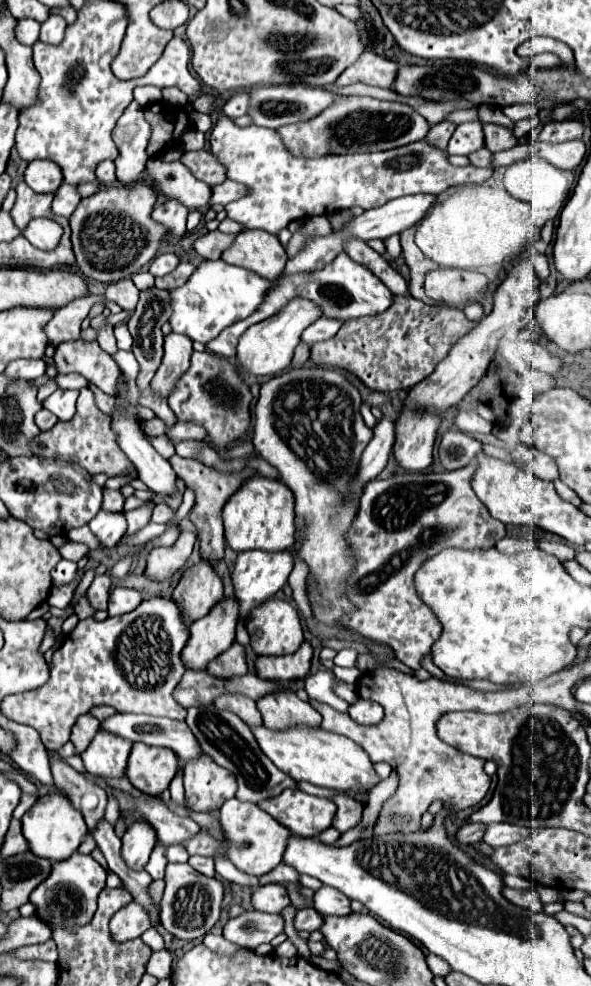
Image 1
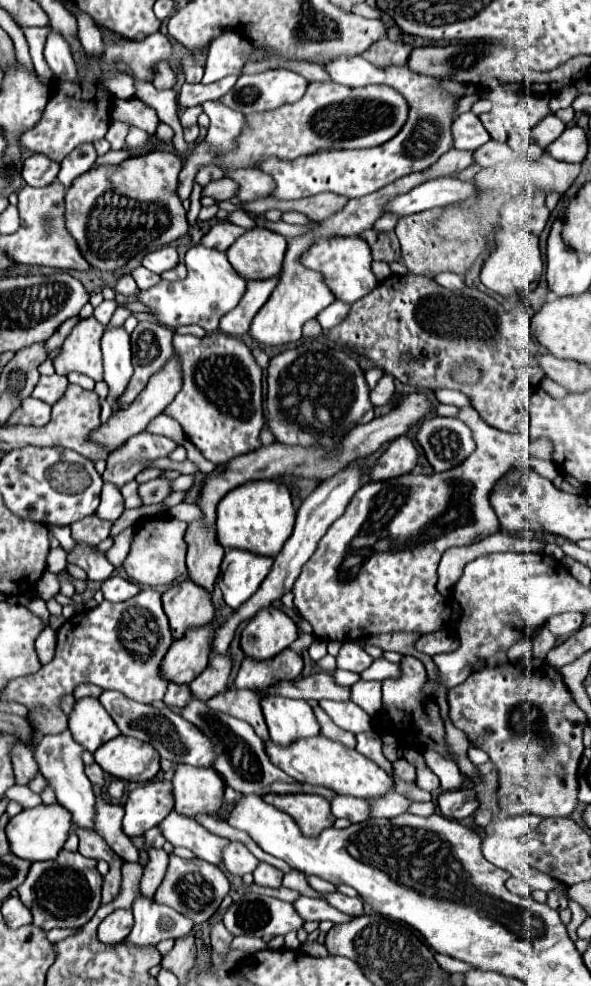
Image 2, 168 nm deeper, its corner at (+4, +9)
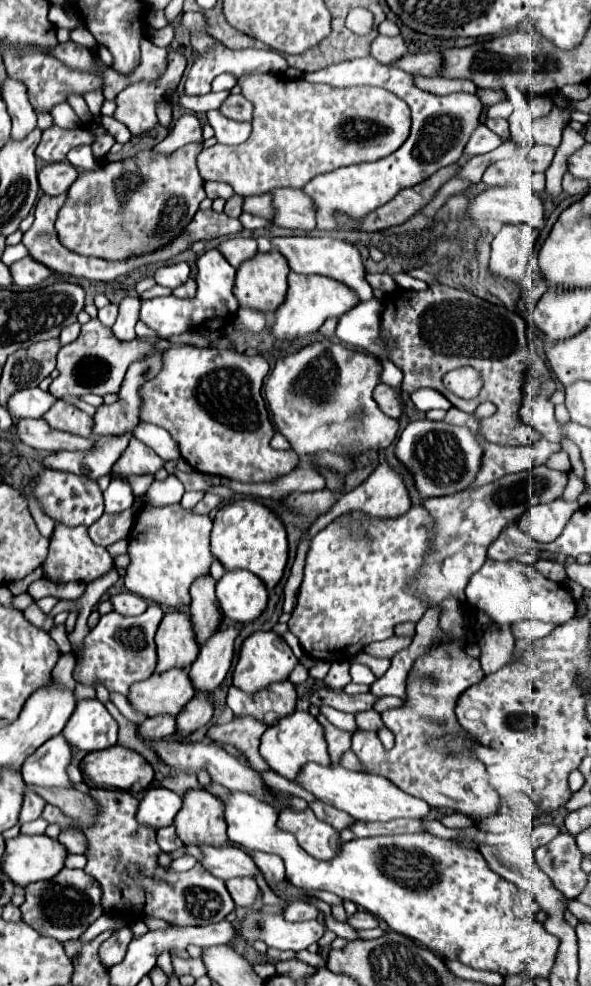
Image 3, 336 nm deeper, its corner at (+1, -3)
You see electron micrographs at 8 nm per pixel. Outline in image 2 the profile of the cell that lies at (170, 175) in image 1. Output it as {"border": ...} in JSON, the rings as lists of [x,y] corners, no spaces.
{"border":[[[219,179],[219,181],[211,181],[207,187],[203,187],[203,195],[213,197],[215,201],[227,201],[235,197],[235,181],[233,179]]]}

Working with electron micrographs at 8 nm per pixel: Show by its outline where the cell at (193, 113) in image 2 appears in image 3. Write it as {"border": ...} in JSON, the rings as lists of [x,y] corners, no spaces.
{"border":[[[230,95],[220,107],[220,113],[234,121],[252,121],[252,111],[254,105],[244,95]]]}

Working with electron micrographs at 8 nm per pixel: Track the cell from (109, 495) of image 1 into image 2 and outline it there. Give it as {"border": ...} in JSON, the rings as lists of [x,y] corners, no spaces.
{"border":[[[139,433],[127,439],[125,445],[109,453],[107,469],[103,473],[103,481],[111,481],[117,487],[133,481],[137,473],[141,473],[151,461],[167,457],[177,445],[161,435],[153,433]]]}

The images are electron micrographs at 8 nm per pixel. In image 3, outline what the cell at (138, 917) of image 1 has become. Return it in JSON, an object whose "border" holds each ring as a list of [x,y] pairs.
{"border":[[[122,927],[122,929],[114,931],[112,937],[100,945],[100,959],[102,959],[104,967],[112,967],[124,959],[130,939],[132,939],[132,929]]]}

